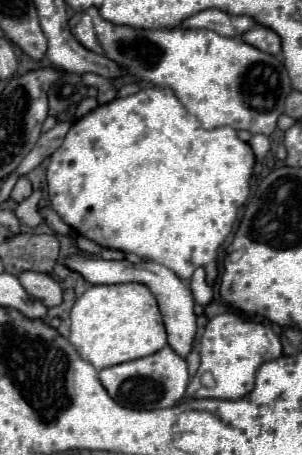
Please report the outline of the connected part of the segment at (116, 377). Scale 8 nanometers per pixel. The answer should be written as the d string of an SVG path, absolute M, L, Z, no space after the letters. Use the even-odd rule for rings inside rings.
M165 346L151 356L103 368L99 372L99 380L117 404L135 410L153 410L153 408L175 406L185 394L185 388L189 384L189 374L187 374L185 358L177 356L171 350L171 346Z

